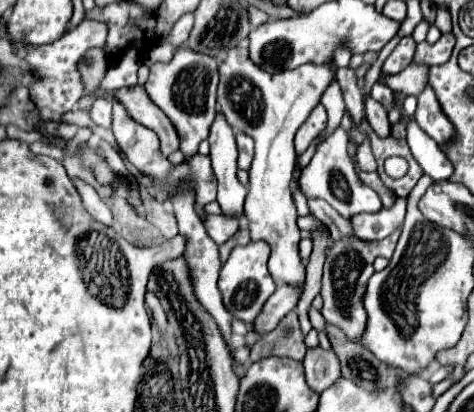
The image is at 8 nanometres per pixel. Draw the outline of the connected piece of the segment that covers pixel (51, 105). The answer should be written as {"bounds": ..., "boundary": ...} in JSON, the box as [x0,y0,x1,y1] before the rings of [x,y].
{"bounds":[23,20,107,116],"boundary":[[[83,20],[75,30],[65,32],[63,38],[55,40],[53,44],[47,46],[23,46],[25,48],[25,60],[31,64],[33,72],[39,76],[39,80],[31,86],[31,98],[41,110],[51,112],[53,116],[61,116],[69,112],[79,98],[83,96],[83,82],[79,82],[79,72],[75,70],[75,62],[91,48],[99,46],[103,48],[103,42],[107,38],[107,26],[101,22],[91,22]]]}

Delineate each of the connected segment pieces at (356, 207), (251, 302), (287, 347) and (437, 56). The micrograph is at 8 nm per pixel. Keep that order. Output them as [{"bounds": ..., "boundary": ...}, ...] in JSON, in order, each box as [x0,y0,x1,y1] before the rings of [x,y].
[{"bounds":[299,128,381,218],"boundary":[[[337,128],[337,132],[325,138],[319,144],[309,166],[303,168],[301,172],[301,180],[299,180],[301,190],[305,192],[307,198],[327,200],[343,218],[353,218],[355,214],[363,214],[363,212],[377,212],[381,210],[381,198],[375,190],[371,190],[359,180],[357,168],[347,154],[347,144],[349,144],[349,138],[343,128]]]},{"bounds":[219,242,276,324],"boundary":[[[251,242],[247,246],[235,246],[221,268],[219,274],[219,290],[223,296],[223,304],[229,314],[245,324],[253,324],[259,316],[263,304],[276,290],[276,284],[269,274],[267,262],[269,246],[265,242]]]},{"bounds":[251,314,305,360],"boundary":[[[287,314],[273,332],[265,334],[253,348],[251,348],[251,360],[261,360],[267,356],[287,356],[293,360],[303,360],[305,356],[305,338],[299,330],[297,314]]]},{"bounds":[413,34,455,66],"boundary":[[[443,34],[433,46],[429,46],[427,42],[421,42],[421,44],[417,44],[413,62],[415,62],[415,64],[425,64],[425,66],[443,64],[443,62],[447,62],[447,58],[451,56],[453,44],[455,44],[453,34]]]}]

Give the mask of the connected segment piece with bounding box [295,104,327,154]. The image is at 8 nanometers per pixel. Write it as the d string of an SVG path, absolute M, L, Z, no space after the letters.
M319 104L311 116L307 118L307 122L297 130L295 134L295 150L299 154L303 154L307 150L307 146L323 132L323 128L327 126L327 112L323 108L323 104Z

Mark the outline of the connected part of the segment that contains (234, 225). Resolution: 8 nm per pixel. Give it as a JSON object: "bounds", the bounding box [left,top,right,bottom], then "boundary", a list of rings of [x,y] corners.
{"bounds":[205,216,239,244],"boundary":[[[205,216],[205,228],[207,234],[213,238],[215,244],[223,244],[227,242],[237,230],[239,230],[239,222],[231,220],[229,216]]]}

